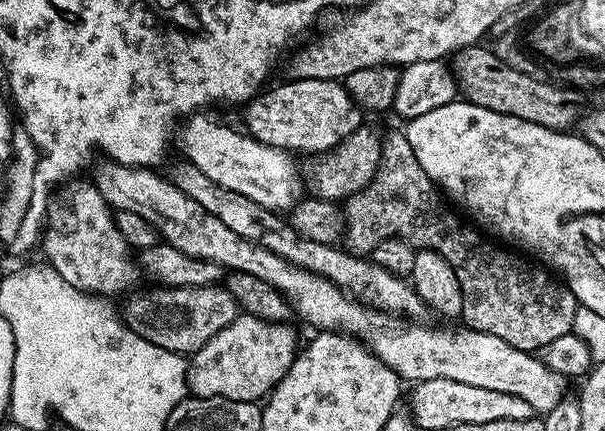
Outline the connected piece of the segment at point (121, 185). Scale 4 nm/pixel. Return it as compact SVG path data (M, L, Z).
M109 160L103 164L104 169L97 171L94 184L113 210L142 216L159 233L163 244L178 247L178 251L186 251L186 255L218 263L224 271L246 271L246 275L255 275L270 283L270 287L277 289L291 303L297 318L309 321L313 330L339 331L359 339L396 372L401 382L454 379L458 383L470 383L470 387L486 387L486 391L502 391L526 399L536 415L547 415L565 400L565 377L546 367L539 356L510 347L506 339L467 327L460 327L457 333L452 329L435 329L432 325L424 325L428 323L417 323L374 309L371 305L361 305L356 298L343 293L333 281L291 265L286 259L274 255L274 251L250 243L250 239L242 239L242 235L230 231L222 219L210 215L202 203L194 203L186 191L178 191L167 176L159 177L155 168L118 165Z

